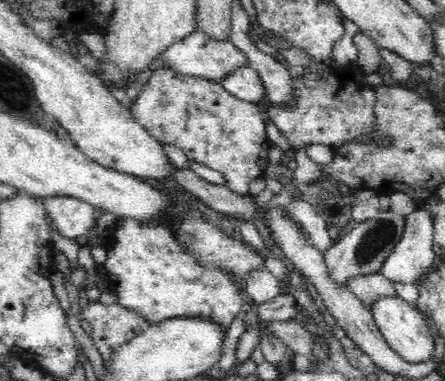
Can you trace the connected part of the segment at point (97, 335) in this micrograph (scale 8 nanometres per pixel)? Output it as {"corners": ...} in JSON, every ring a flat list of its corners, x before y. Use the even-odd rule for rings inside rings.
{"corners":[[88,302,81,307,81,314,81,319,93,329,91,337,105,365,112,363,114,351,118,351,120,346,134,339,150,324,138,312,118,303]]}

